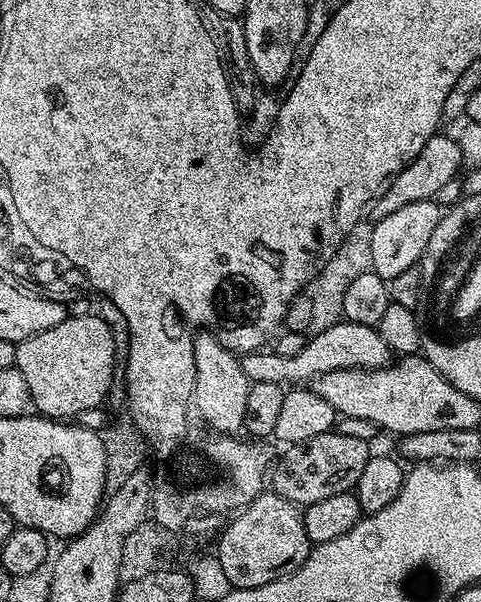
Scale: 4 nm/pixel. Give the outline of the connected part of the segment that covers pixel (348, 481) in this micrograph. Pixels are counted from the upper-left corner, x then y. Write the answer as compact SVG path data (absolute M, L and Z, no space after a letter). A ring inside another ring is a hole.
M333 430L312 437L312 441L291 443L285 448L282 456L277 456L269 476L269 486L280 497L297 503L305 509L324 497L336 497L336 493L354 491L364 465L368 464L372 454L369 442L355 437L348 437Z

